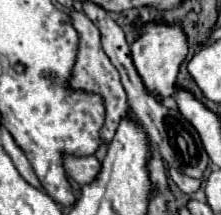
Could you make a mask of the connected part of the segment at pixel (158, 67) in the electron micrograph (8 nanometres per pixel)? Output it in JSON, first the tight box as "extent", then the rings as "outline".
{"extent":[131,24,187,96],"outline":[[[143,24],[143,28],[139,28],[139,36],[131,44],[131,54],[137,72],[141,74],[147,90],[159,96],[173,94],[173,86],[187,52],[187,36],[183,36],[183,28],[179,28],[179,24]]]}

